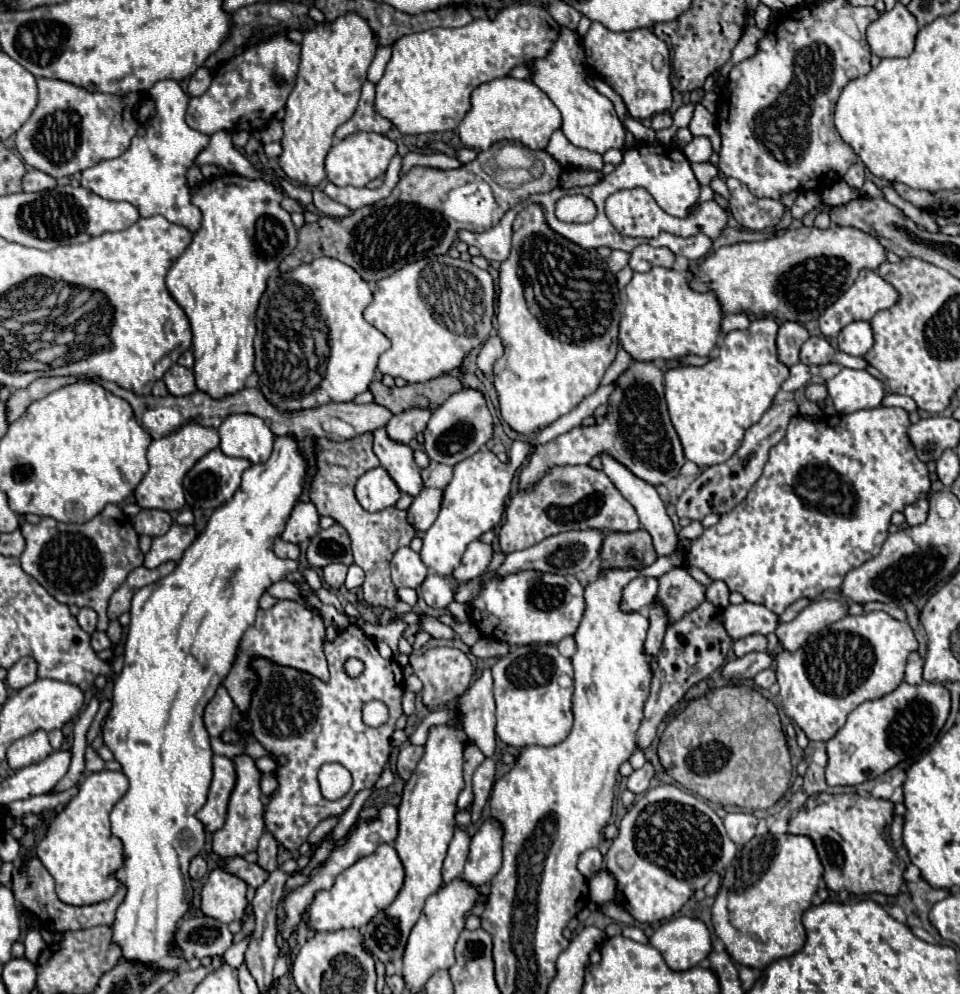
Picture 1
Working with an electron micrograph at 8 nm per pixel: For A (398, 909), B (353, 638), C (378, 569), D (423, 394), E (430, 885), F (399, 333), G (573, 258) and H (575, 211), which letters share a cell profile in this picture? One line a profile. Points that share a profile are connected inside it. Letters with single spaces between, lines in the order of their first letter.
A E
B
C
D
F
G
H

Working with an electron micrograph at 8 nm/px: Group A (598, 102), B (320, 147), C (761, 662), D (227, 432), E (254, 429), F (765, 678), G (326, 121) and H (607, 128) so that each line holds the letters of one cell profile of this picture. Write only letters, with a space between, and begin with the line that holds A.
A H
B G
C
D E
F

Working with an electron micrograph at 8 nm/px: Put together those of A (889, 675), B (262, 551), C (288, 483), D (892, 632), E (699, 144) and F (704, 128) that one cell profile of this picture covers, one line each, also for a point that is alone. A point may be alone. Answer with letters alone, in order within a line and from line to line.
A D
B C
E
F

